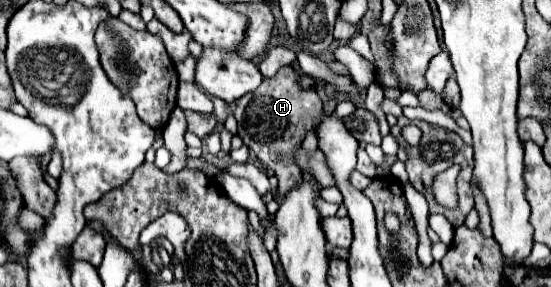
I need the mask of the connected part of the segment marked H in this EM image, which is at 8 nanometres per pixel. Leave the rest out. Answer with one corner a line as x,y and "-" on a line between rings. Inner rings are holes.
282,67
274,77
264,77
260,87
236,101
236,121
238,137
244,145
278,177
276,201
296,185
302,171
294,163
294,151
306,137
308,129
316,129
316,119
322,111
322,101
314,89
300,89
298,73
294,67

